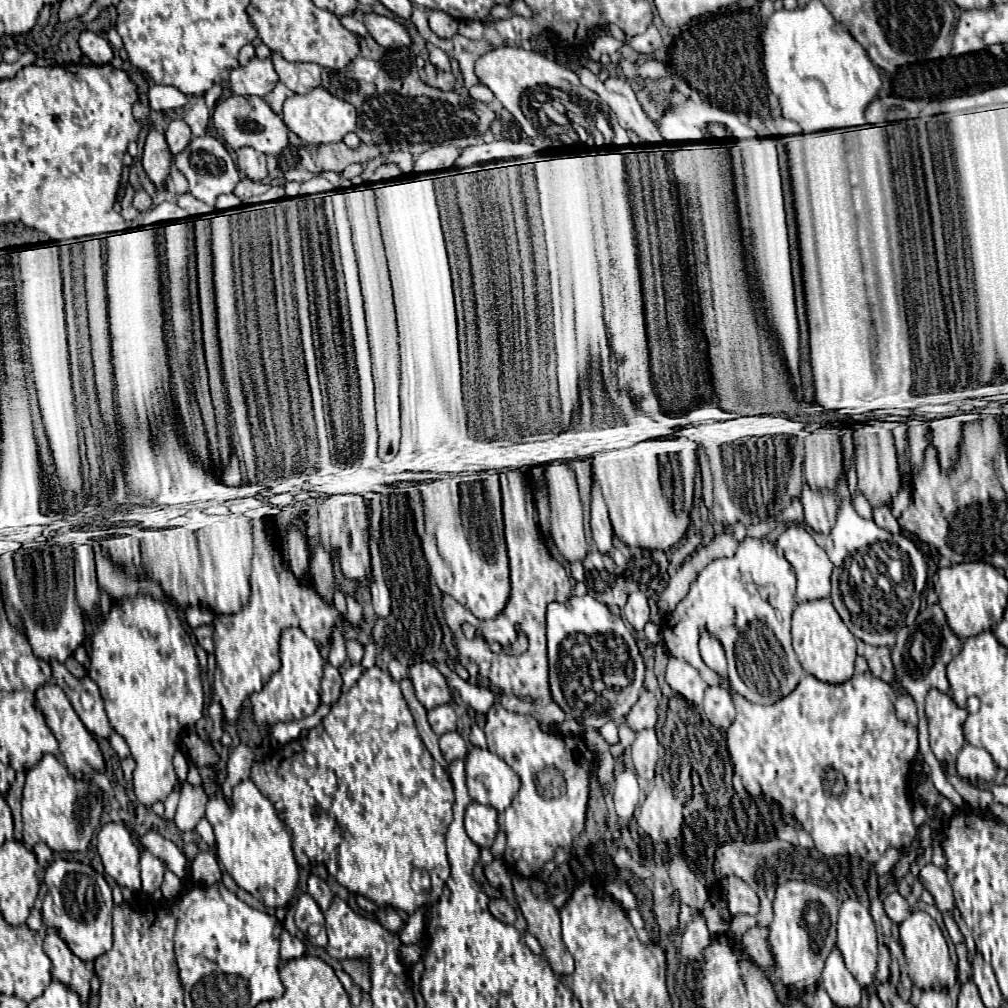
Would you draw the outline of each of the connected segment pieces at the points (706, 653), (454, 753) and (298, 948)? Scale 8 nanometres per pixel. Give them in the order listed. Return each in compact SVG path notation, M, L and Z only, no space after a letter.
M703 631L703 633L701 633L699 651L701 651L703 661L705 661L713 671L717 671L721 677L725 677L725 667L727 667L725 651L721 649L721 643L719 643L709 631Z
M455 731L441 735L439 745L441 745L441 753L443 753L443 757L445 757L447 763L451 763L453 759L465 759L465 755L467 755L465 741L463 741L461 735L455 733Z
M283 929L283 933L281 933L281 961L287 963L289 959L297 959L303 955L305 955L305 945L297 937L293 937L287 929Z

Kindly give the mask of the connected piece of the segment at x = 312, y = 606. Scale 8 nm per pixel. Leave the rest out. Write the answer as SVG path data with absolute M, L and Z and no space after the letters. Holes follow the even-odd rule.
M255 523L253 535L255 535L255 555L253 555L249 603L241 609L241 613L219 617L213 633L215 657L217 657L213 701L221 705L223 719L229 725L239 721L241 707L249 697L249 693L259 691L261 685L278 671L281 629L301 627L308 637L321 643L331 637L331 631L337 621L337 609L325 605L313 587L299 585L293 573L287 571L279 551L273 547L273 541L267 537L261 523ZM317 615L319 615L319 629L317 629Z

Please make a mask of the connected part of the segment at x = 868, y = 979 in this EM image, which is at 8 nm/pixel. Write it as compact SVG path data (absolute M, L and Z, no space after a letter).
M853 899L843 901L843 905L839 909L837 933L839 933L837 949L841 951L847 969L853 973L855 981L861 987L869 987L875 979L875 967L877 967L877 937L875 937L875 923L869 915L869 909Z

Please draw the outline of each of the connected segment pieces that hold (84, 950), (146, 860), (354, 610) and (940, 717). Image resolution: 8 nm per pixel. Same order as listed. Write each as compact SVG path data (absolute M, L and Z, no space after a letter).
M55 859L45 869L45 885L49 899L43 901L45 925L57 927L61 939L79 959L95 961L113 943L113 935L111 935L113 897L105 877L99 875L91 865L83 865L79 861Z
M147 849L141 855L141 881L143 881L143 893L151 895L155 889L161 887L163 875L165 875L165 863L157 857L153 857L153 853L149 853Z
M347 595L347 623L351 627L357 627L361 621L361 603L355 599L355 595Z
M931 689L927 693L925 713L929 723L931 749L935 757L943 763L943 767L953 771L957 753L965 745L963 723L969 713L959 709L955 701L947 693L941 693L939 689Z

